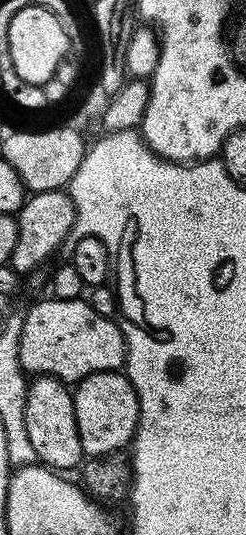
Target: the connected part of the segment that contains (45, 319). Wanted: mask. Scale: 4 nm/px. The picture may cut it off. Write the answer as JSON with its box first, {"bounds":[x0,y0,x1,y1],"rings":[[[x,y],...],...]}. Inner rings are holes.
{"bounds":[20,297,126,384],"rings":[[[47,297],[47,302],[38,302],[26,311],[24,328],[20,337],[20,364],[25,373],[30,376],[45,376],[59,378],[67,384],[77,384],[90,374],[105,370],[121,371],[126,364],[126,341],[122,335],[122,327],[114,318],[100,316],[91,308],[89,301],[82,298],[60,300]]]}

